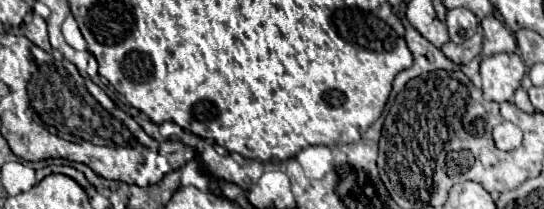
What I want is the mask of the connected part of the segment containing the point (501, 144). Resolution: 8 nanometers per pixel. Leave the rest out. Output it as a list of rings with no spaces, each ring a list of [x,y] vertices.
[[[510,122],[498,124],[494,128],[492,136],[494,136],[494,144],[498,150],[512,150],[514,146],[520,146],[520,142],[522,142],[522,130]]]

